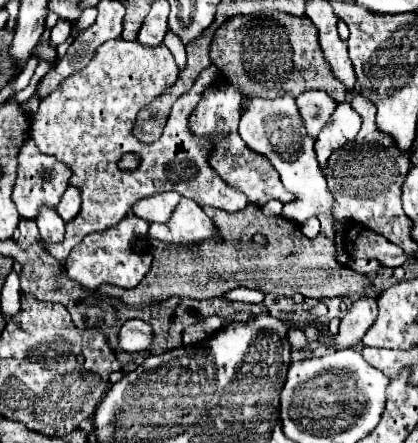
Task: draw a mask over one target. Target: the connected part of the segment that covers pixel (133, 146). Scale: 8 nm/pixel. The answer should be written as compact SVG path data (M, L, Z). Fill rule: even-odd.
M108 40L96 50L88 66L74 72L58 86L58 90L50 92L50 96L40 102L40 110L30 126L30 138L42 152L58 156L60 162L72 168L74 176L70 184L82 190L82 210L66 224L64 242L44 246L54 260L62 262L86 234L112 228L126 216L134 202L160 192L174 190L200 206L214 206L226 212L240 212L250 204L244 192L230 188L230 184L210 168L214 138L194 136L188 126L190 112L198 106L202 92L222 80L222 70L218 66L210 64L202 70L194 88L174 102L160 140L144 144L132 134L136 114L167 87L173 86L178 74L174 58L164 44L158 48L144 48L138 46L136 40ZM126 152L140 156L136 170L120 170L116 166Z

